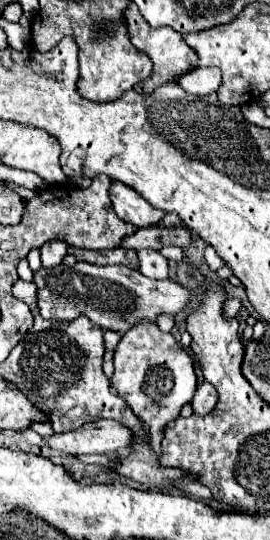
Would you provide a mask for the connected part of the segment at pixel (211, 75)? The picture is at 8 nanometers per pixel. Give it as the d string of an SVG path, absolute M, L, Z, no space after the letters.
M196 69L190 73L190 81L180 81L180 87L184 87L188 93L194 95L206 95L218 89L222 81L220 69Z

